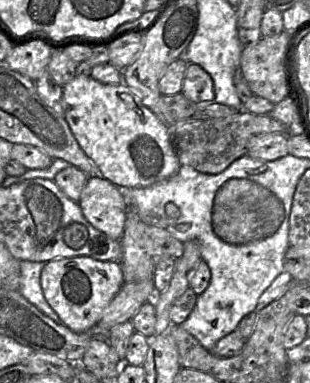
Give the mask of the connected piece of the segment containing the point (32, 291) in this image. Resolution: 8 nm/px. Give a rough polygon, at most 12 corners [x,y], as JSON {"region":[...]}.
{"region":[[20,261],[18,291],[43,314],[63,324],[43,294],[43,262]]}

